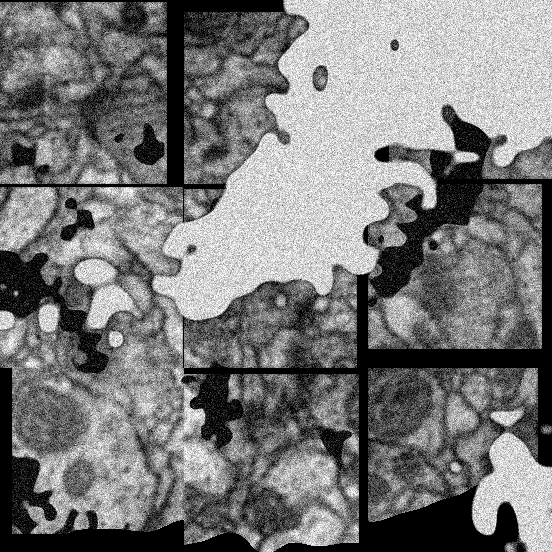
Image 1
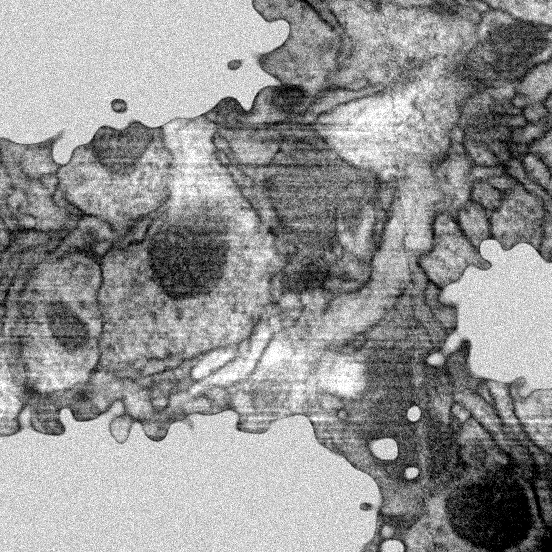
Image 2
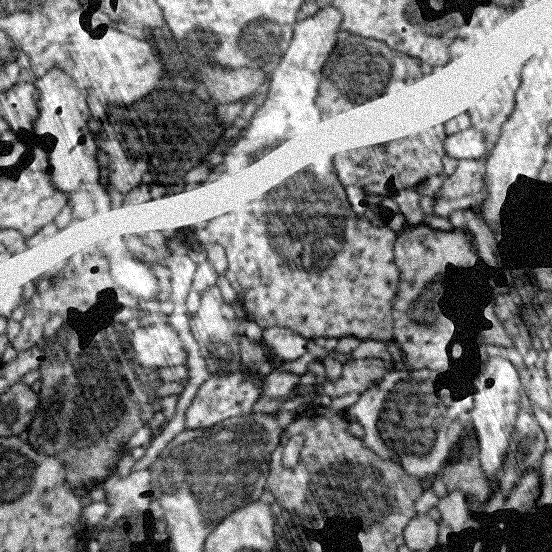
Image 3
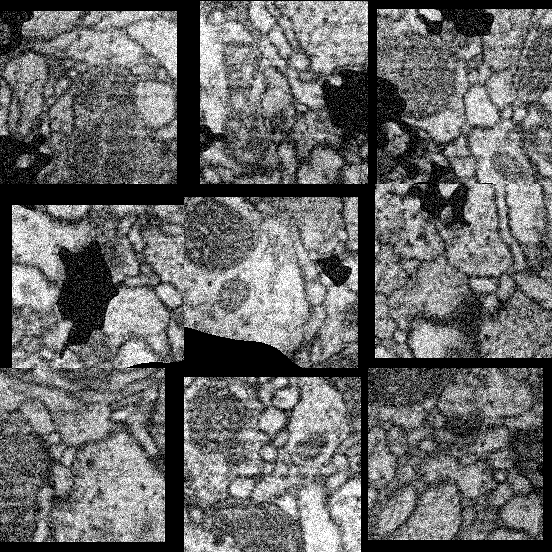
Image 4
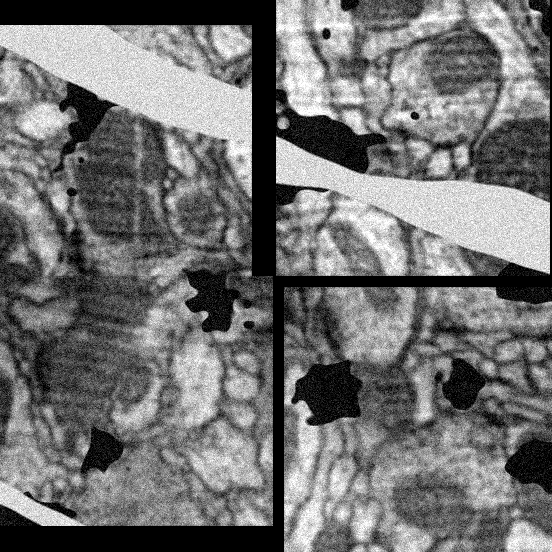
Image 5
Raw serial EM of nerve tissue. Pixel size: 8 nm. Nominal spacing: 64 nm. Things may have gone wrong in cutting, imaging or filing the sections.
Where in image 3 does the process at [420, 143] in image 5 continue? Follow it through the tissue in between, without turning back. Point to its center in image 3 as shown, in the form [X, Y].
[407, 201]

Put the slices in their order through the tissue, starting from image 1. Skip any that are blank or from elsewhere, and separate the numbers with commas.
1, 4, 2, 3, 5

